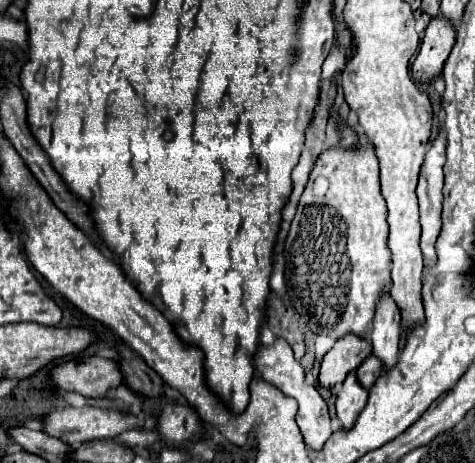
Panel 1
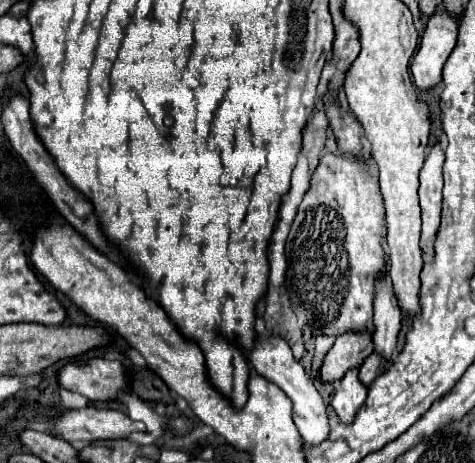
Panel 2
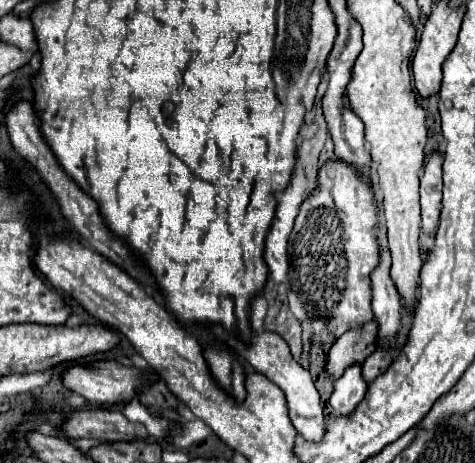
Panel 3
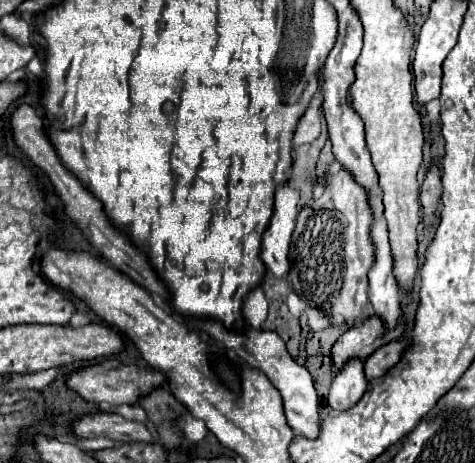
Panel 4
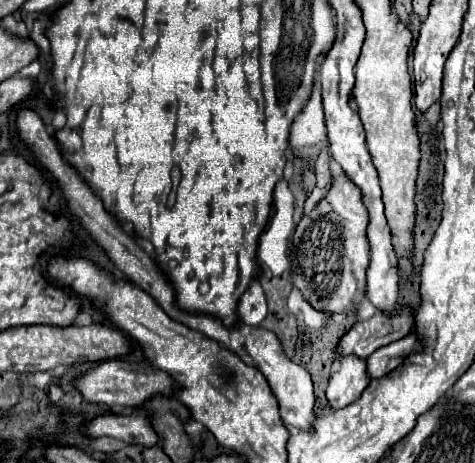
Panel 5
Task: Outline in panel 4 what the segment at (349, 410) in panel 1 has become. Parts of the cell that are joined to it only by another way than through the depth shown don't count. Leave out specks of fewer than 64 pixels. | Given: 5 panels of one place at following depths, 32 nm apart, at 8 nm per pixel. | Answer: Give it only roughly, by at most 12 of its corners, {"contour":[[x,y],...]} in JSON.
{"contour":[[350,360],[330,386],[328,404],[344,412],[366,392],[364,362]]}

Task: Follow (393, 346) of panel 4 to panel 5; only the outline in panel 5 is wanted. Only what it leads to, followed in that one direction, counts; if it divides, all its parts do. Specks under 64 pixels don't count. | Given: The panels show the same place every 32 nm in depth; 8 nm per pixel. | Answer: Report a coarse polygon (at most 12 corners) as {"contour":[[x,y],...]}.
{"contour":[[414,334],[378,348],[368,376],[382,378],[420,348]]}

